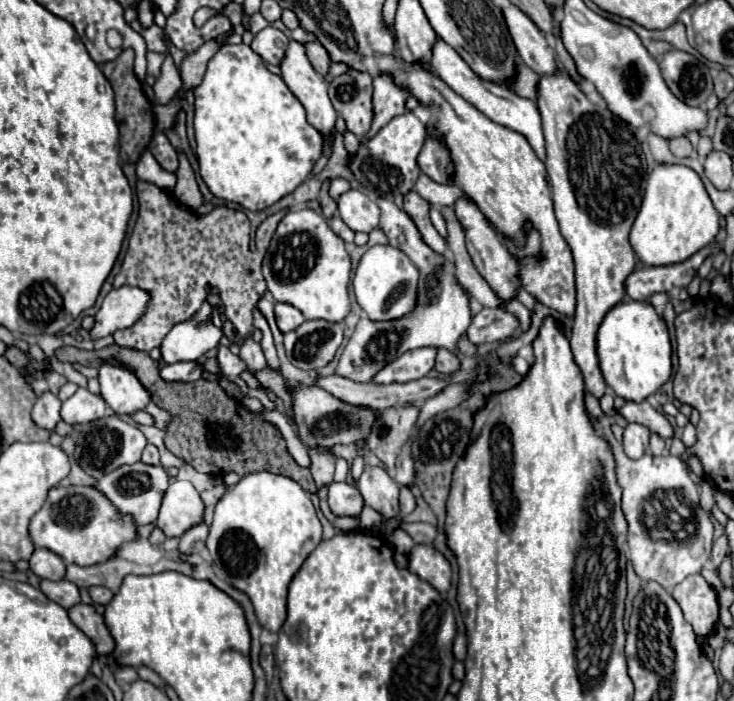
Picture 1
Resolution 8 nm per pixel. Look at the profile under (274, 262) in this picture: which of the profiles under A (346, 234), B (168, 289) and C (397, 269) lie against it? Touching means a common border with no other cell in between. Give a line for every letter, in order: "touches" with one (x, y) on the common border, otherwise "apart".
A: touches (337, 234)
B: touches (265, 284)
C: touches (350, 287)

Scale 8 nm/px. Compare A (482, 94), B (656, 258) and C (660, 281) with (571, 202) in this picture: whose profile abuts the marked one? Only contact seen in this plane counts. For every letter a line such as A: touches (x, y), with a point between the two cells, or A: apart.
A: touches (542, 130)
B: touches (635, 217)
C: touches (626, 278)

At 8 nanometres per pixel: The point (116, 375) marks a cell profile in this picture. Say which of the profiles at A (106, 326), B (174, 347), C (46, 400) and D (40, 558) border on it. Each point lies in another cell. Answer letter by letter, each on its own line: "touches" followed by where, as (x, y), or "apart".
A: apart
B: apart
C: apart
D: apart

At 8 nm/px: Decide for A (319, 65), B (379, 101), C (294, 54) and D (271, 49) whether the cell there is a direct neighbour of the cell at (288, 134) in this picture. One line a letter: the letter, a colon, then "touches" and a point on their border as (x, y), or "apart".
A: apart
B: apart
C: touches (302, 106)
D: touches (257, 54)

